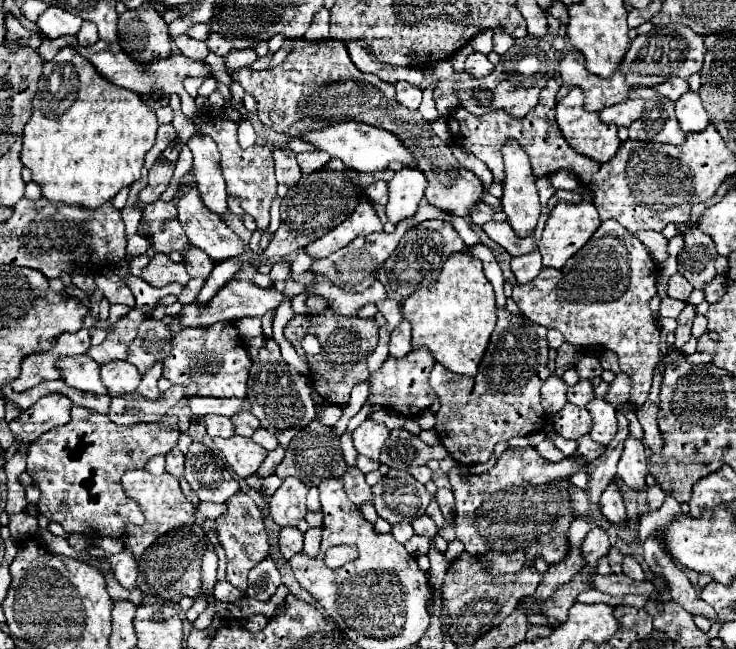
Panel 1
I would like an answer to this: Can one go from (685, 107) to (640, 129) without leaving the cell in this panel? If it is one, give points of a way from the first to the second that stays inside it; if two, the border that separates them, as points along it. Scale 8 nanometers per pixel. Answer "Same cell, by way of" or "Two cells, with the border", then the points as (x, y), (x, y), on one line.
Two cells, with the border (674, 103), (675, 114), (680, 129), (682, 129), (682, 131), (684, 131), (684, 133), (686, 134)

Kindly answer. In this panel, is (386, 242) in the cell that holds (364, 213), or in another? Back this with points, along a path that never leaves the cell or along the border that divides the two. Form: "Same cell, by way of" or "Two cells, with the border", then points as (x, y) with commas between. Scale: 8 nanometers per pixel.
Two cells, with the border (316, 260), (329, 257), (338, 249), (351, 244), (353, 240), (356, 240), (356, 237), (383, 232)

